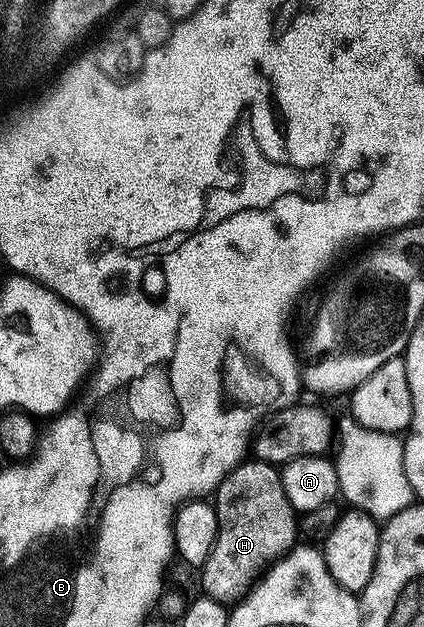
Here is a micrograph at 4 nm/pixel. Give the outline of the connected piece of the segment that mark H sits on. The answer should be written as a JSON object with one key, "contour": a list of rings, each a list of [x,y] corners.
{"contour":[[[241,461],[232,467],[214,491],[218,536],[210,556],[199,571],[203,593],[232,604],[298,542],[298,512],[286,500],[280,470],[271,462]]]}

